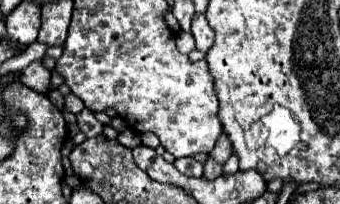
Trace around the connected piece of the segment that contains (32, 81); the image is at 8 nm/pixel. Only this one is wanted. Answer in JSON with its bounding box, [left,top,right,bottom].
[17,61,51,95]

